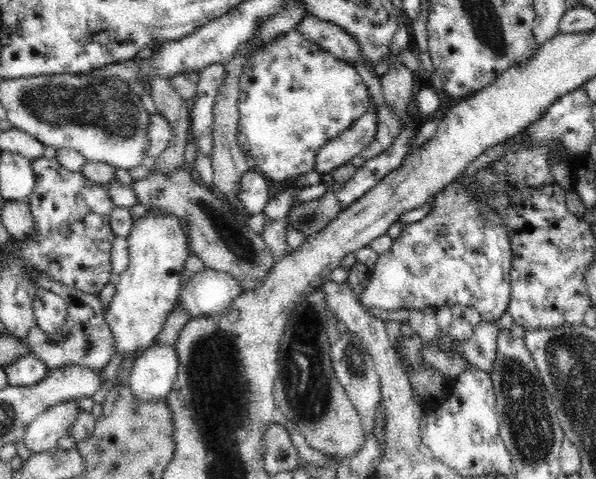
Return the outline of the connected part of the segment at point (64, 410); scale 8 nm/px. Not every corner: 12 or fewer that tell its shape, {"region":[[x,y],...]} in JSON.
{"region":[[74,399],[47,408],[21,441],[48,453],[68,435],[80,408]]}

